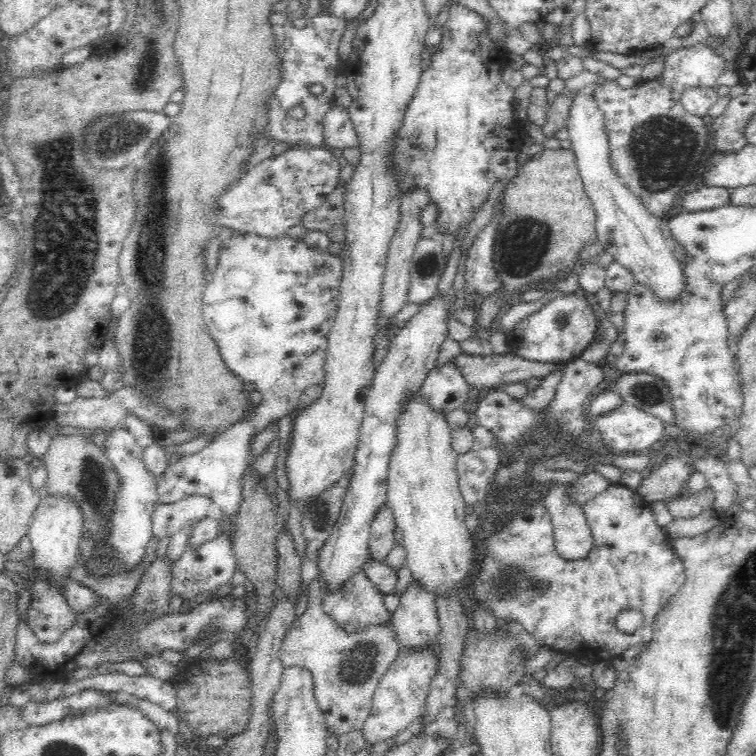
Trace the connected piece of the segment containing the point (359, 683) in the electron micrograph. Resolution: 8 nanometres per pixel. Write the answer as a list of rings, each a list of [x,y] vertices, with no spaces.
[[[321,578],[314,579],[309,584],[306,610],[298,618],[294,617],[291,625],[287,628],[279,648],[279,659],[285,667],[302,665],[312,671],[316,701],[328,721],[330,737],[335,738],[344,732],[363,728],[366,719],[370,716],[370,710],[372,710],[376,685],[401,648],[398,633],[392,625],[392,618],[385,623],[368,623],[351,631],[346,631],[342,625],[338,625],[338,621],[334,621],[323,608],[321,585]]]

